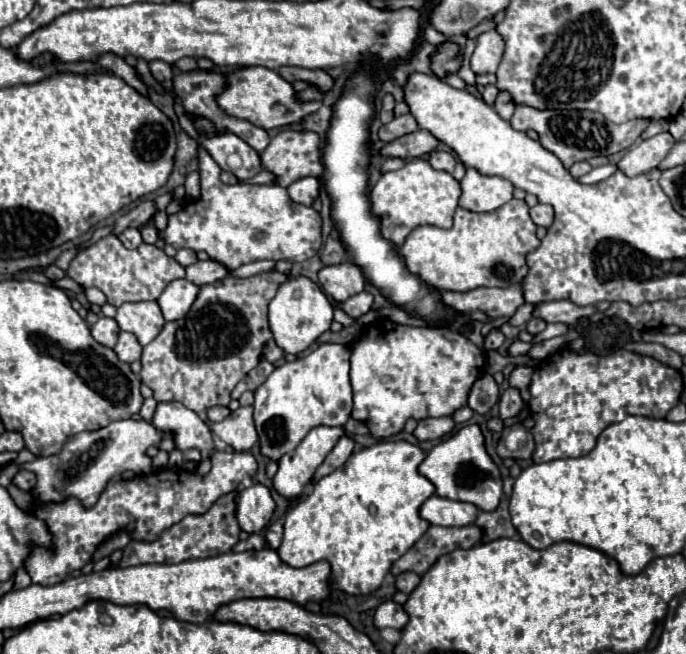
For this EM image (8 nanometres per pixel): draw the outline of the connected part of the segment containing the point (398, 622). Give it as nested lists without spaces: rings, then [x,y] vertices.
[[[393,600],[383,602],[375,612],[375,626],[377,628],[387,628],[389,626],[389,628],[401,630],[407,624],[407,620],[409,620],[409,616],[403,610],[403,606],[393,602]]]

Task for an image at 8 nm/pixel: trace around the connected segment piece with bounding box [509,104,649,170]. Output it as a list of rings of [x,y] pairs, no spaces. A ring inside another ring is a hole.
[[[525,104],[515,106],[515,114],[511,116],[509,122],[515,130],[525,130],[525,132],[535,130],[539,134],[541,146],[553,152],[567,170],[579,160],[589,160],[595,156],[611,156],[629,148],[641,138],[643,130],[649,126],[649,120],[643,118],[629,120],[625,124],[611,124],[609,120],[605,120],[603,114],[591,110],[537,110]]]

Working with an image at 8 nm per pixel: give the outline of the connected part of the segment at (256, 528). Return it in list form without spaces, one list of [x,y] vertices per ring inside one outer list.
[[[257,482],[241,490],[237,504],[237,520],[241,530],[249,534],[261,532],[271,522],[273,512],[275,512],[275,502],[267,486]]]

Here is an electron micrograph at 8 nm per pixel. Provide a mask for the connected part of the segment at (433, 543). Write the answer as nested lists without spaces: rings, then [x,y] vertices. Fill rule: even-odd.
[[[471,524],[463,528],[445,528],[445,526],[429,526],[429,530],[393,564],[391,574],[397,576],[401,572],[425,574],[439,556],[453,552],[455,548],[471,548],[481,540],[481,530]]]

